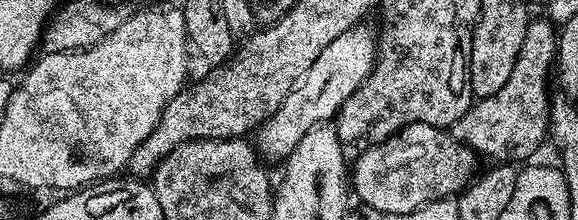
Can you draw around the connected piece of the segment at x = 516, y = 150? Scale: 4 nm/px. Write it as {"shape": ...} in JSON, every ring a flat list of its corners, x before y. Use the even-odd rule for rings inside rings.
{"shape":[[533,18,526,29,526,41,522,41,522,49,518,49,518,61,514,61,514,69,510,73,510,78,506,80,506,85,498,89,485,99,476,99,471,109,452,124,450,130,459,143,466,144,470,150,475,151,477,156,484,155,488,161,496,163,507,163,517,161,516,159,528,159,540,147,540,142,549,138,549,118,548,107,550,98,550,88,548,89,548,75,553,74,556,62,556,45,558,42,558,31,555,26,551,27,544,19]]}

